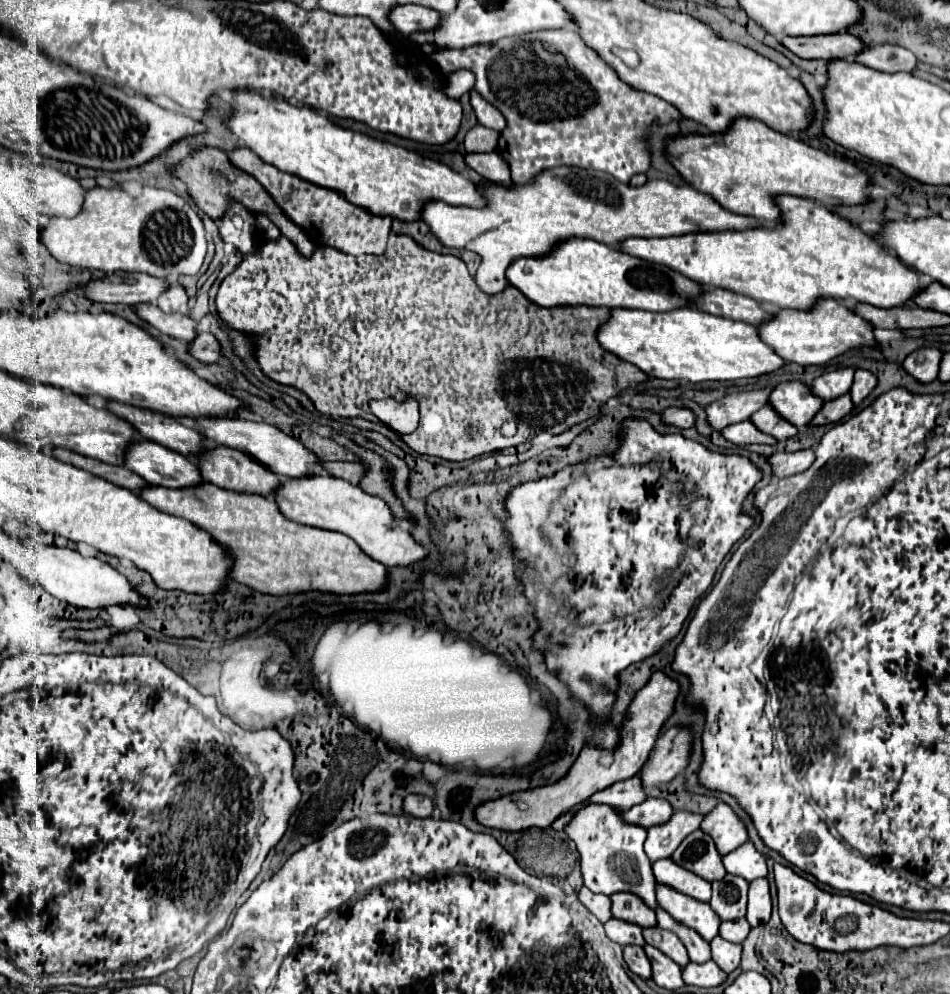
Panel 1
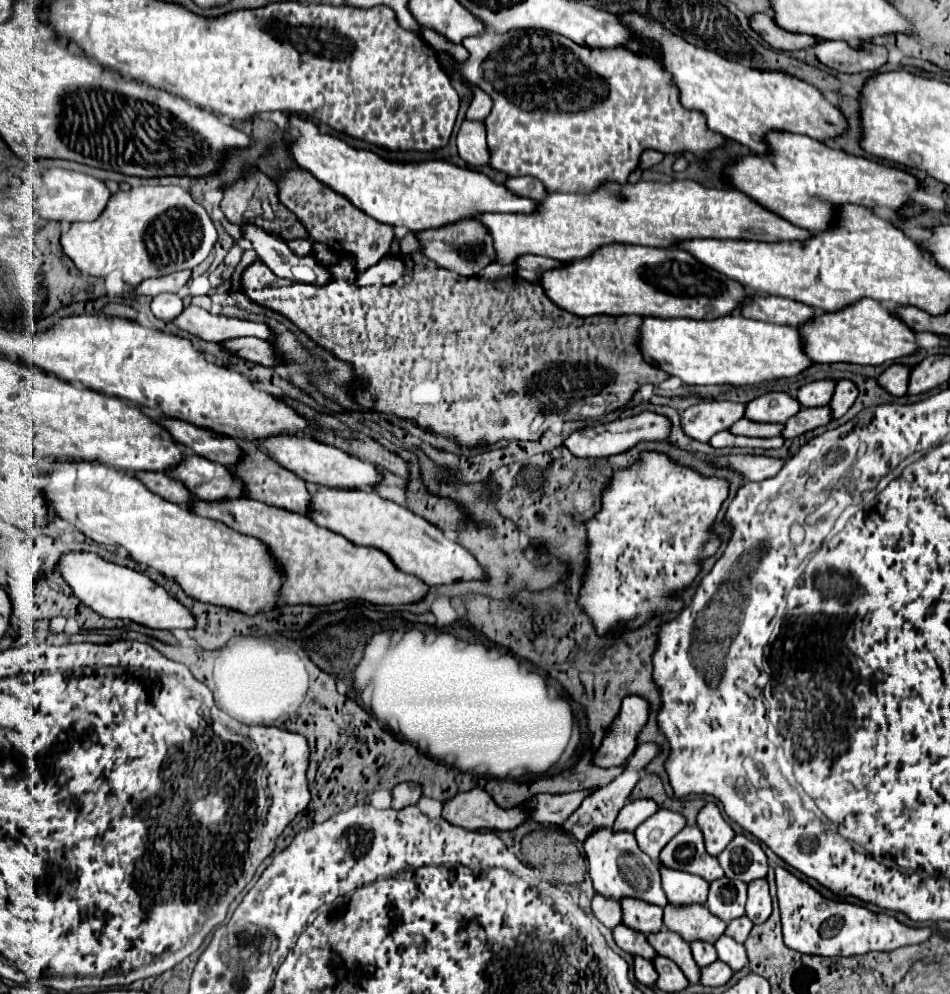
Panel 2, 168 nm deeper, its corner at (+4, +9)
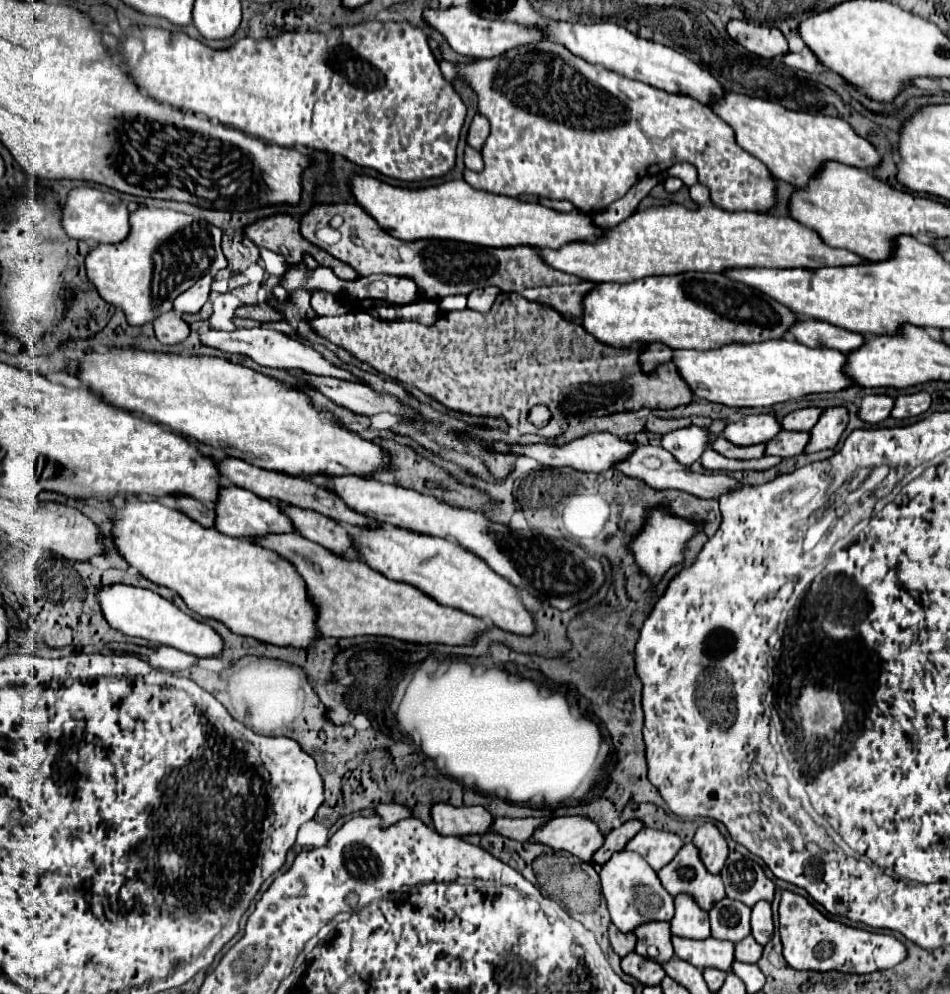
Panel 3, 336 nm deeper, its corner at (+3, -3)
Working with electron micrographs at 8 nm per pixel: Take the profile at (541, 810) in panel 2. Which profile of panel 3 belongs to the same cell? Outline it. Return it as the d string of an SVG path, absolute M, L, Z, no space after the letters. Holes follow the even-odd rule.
M495 817L491 831L515 839L515 841L527 841L529 835L533 835L533 827L539 827L547 819L509 819L509 817Z

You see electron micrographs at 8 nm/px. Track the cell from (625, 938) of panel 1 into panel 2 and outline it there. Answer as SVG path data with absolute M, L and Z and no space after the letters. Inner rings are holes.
M620 923L618 927L612 929L612 935L614 935L616 945L622 951L626 951L630 955L640 955L640 957L646 957L646 959L656 957L656 951L646 941L646 935L642 935L640 931L632 931L630 927L624 927L624 923Z

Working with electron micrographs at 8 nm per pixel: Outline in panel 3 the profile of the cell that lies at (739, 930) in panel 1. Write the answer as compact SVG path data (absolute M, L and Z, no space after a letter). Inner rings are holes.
M751 935L741 939L741 943L735 943L735 959L741 963L757 963L761 955L763 955L763 947L757 945Z

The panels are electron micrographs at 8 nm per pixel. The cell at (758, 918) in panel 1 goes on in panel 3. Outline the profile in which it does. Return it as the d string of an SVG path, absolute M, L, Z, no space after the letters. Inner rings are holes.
M761 901L753 907L751 913L751 935L759 945L767 945L773 937L773 919L771 919L771 905Z

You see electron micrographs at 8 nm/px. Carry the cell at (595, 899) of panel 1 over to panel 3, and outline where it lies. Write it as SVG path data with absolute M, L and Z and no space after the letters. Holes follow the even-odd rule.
M613 925L609 927L609 939L611 939L611 945L613 945L613 951L619 955L619 957L625 957L629 951L635 949L635 935L625 935L621 931L617 931Z

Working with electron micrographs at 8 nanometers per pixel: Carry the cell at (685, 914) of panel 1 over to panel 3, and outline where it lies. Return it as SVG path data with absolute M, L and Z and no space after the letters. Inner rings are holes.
M673 937L673 947L679 959L695 965L697 969L719 969L731 973L731 965L735 961L735 945L729 941L719 941L713 937L703 941Z

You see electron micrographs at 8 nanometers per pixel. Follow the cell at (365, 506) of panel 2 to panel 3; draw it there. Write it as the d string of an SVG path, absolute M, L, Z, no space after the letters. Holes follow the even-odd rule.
M381 525L377 531L353 529L351 535L357 543L361 543L361 561L383 573L387 579L409 583L437 603L487 619L491 625L507 633L523 637L531 637L535 633L537 627L533 615L525 609L517 587L491 571L485 561L477 559L463 547L457 547L445 539L433 539L429 535L417 535L413 531L389 525Z

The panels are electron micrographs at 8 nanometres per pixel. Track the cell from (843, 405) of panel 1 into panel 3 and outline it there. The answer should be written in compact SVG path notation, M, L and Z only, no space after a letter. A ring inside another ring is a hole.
M779 431L769 443L765 443L765 455L777 455L777 457L801 455L807 441L809 441L809 433Z

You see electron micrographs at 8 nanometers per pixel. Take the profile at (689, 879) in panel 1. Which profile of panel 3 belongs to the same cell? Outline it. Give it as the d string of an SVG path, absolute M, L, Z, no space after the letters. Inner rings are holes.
M677 895L675 917L671 919L671 931L673 935L685 939L707 939L711 937L709 917L693 903L693 899L689 899L687 895Z

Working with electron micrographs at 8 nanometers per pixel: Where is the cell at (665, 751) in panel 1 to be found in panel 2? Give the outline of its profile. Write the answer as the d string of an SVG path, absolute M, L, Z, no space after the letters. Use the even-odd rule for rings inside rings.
M648 741L648 743L640 743L640 745L636 747L636 751L632 753L632 757L628 759L624 771L622 771L612 783L608 783L606 787L600 787L600 789L594 791L590 797L586 797L586 799L582 801L582 805L570 815L568 823L564 823L564 829L570 831L578 841L584 841L584 839L588 837L588 831L592 831L592 829L596 829L596 827L612 827L612 825L614 825L614 819L616 819L616 815L618 815L618 811L626 805L626 801L628 801L628 797L630 797L634 785L640 781L642 773L644 773L646 767L652 763L652 759L658 757L658 753L660 753L660 745L658 745L658 743L650 743L650 741Z

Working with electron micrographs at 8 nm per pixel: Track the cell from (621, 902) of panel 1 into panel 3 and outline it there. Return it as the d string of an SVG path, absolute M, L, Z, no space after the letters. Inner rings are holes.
M645 923L645 927L637 927L637 947L635 951L647 959L657 963L667 963L673 959L673 945L671 945L671 925L669 923Z

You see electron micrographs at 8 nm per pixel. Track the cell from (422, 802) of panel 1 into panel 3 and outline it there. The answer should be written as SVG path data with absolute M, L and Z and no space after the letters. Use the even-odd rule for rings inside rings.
M389 803L389 805L377 805L375 807L375 813L381 817L381 827L391 827L391 825L395 825L397 821L401 821L401 819L407 819L409 817L409 809L407 807L401 807L401 805L397 805L397 803Z

